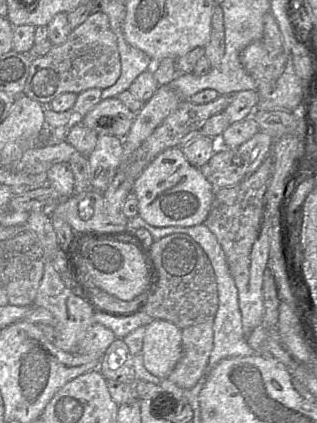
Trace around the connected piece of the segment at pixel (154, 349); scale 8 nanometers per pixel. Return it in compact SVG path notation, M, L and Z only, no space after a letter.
M162 319L145 326L143 363L161 380L167 379L182 355L182 329Z

